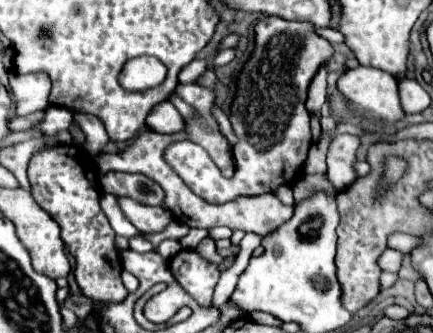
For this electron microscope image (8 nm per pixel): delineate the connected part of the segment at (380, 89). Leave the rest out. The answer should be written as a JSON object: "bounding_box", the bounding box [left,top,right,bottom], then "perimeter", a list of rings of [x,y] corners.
{"bounding_box":[338,66,404,124],"perimeter":[[[364,66],[346,70],[338,80],[338,90],[346,96],[346,100],[352,104],[352,108],[358,114],[366,114],[366,118],[370,118],[374,122],[394,124],[404,116],[400,98],[398,98],[398,80],[392,74],[386,74],[384,70],[364,68]]]}

